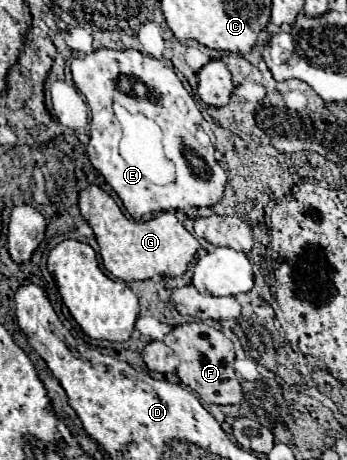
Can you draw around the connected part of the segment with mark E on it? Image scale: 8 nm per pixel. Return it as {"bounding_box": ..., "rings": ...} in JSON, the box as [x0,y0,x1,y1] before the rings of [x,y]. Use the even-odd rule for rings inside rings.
{"bounding_box":[70,49,226,221],"rings":[[[100,49],[72,59],[70,69],[76,89],[86,97],[90,107],[90,141],[86,145],[88,159],[122,199],[122,205],[132,219],[140,221],[144,215],[168,209],[214,207],[222,199],[226,173],[214,159],[216,137],[172,67],[134,49]],[[120,79],[128,81],[128,85],[120,85]]]}

